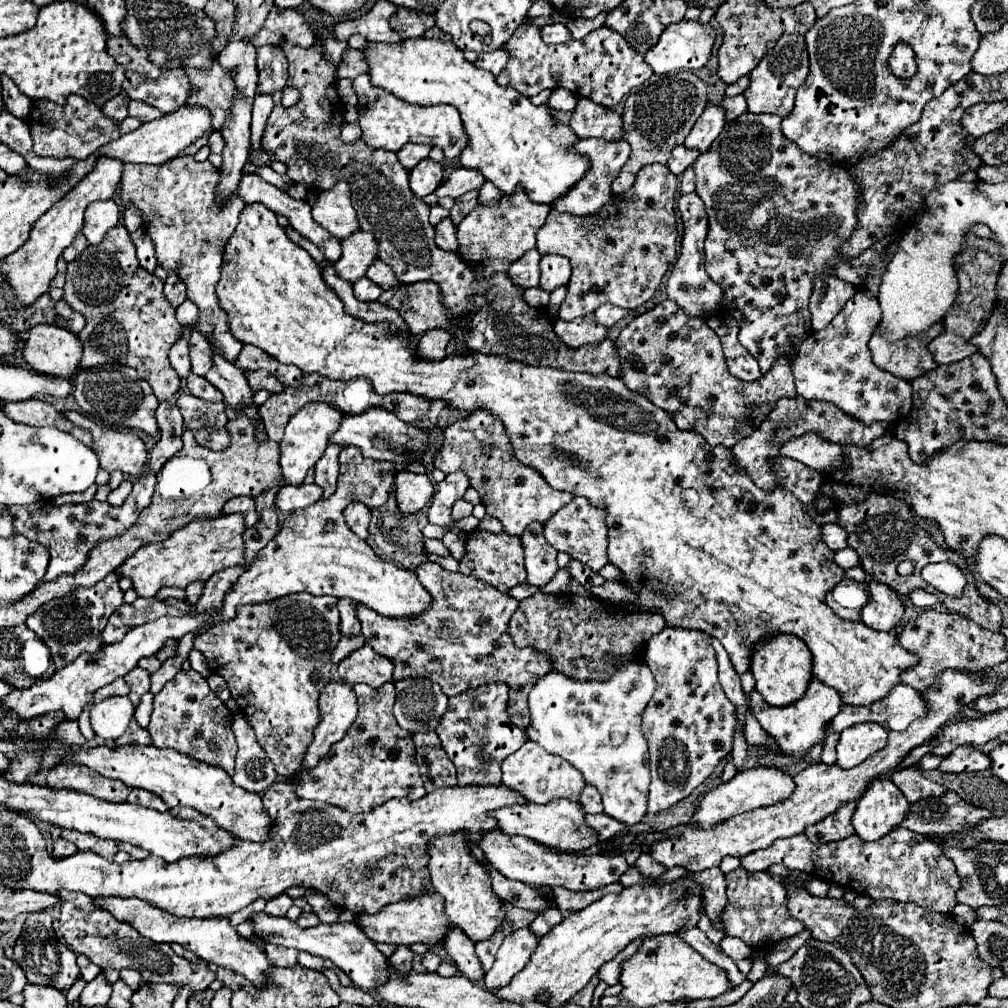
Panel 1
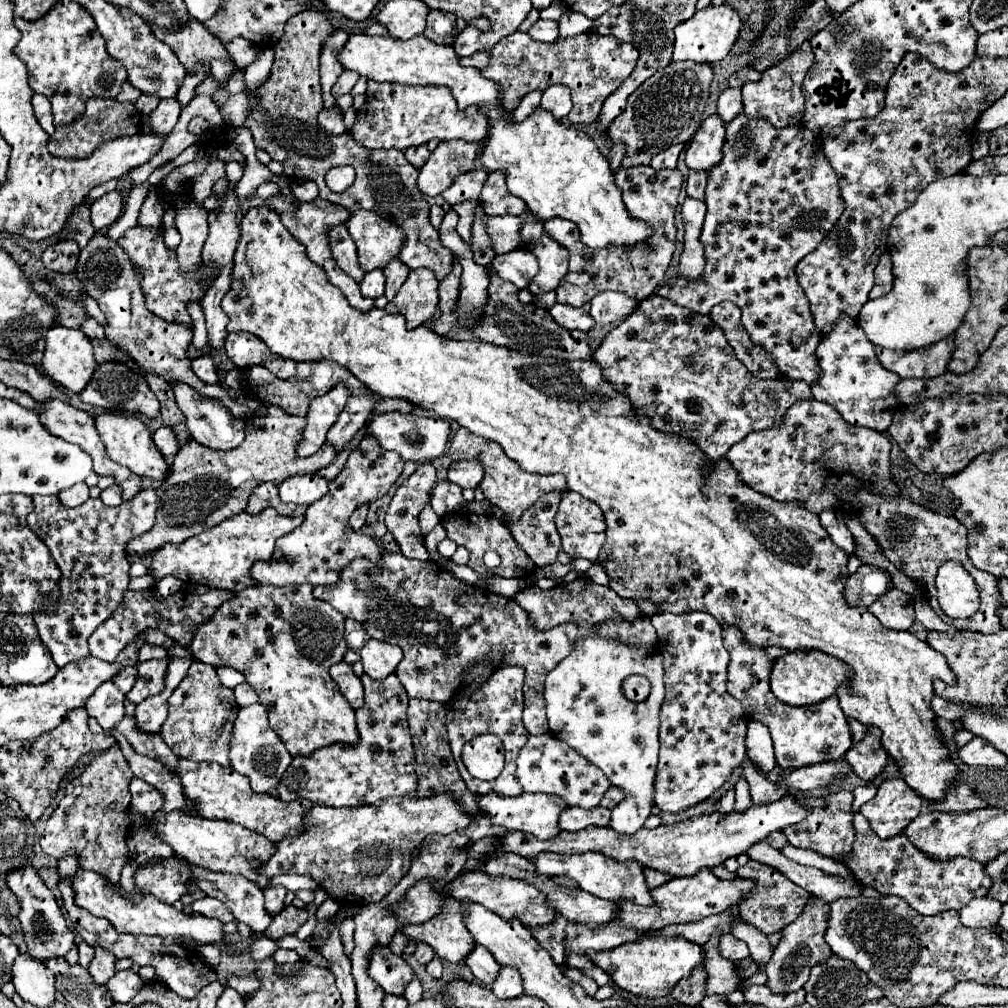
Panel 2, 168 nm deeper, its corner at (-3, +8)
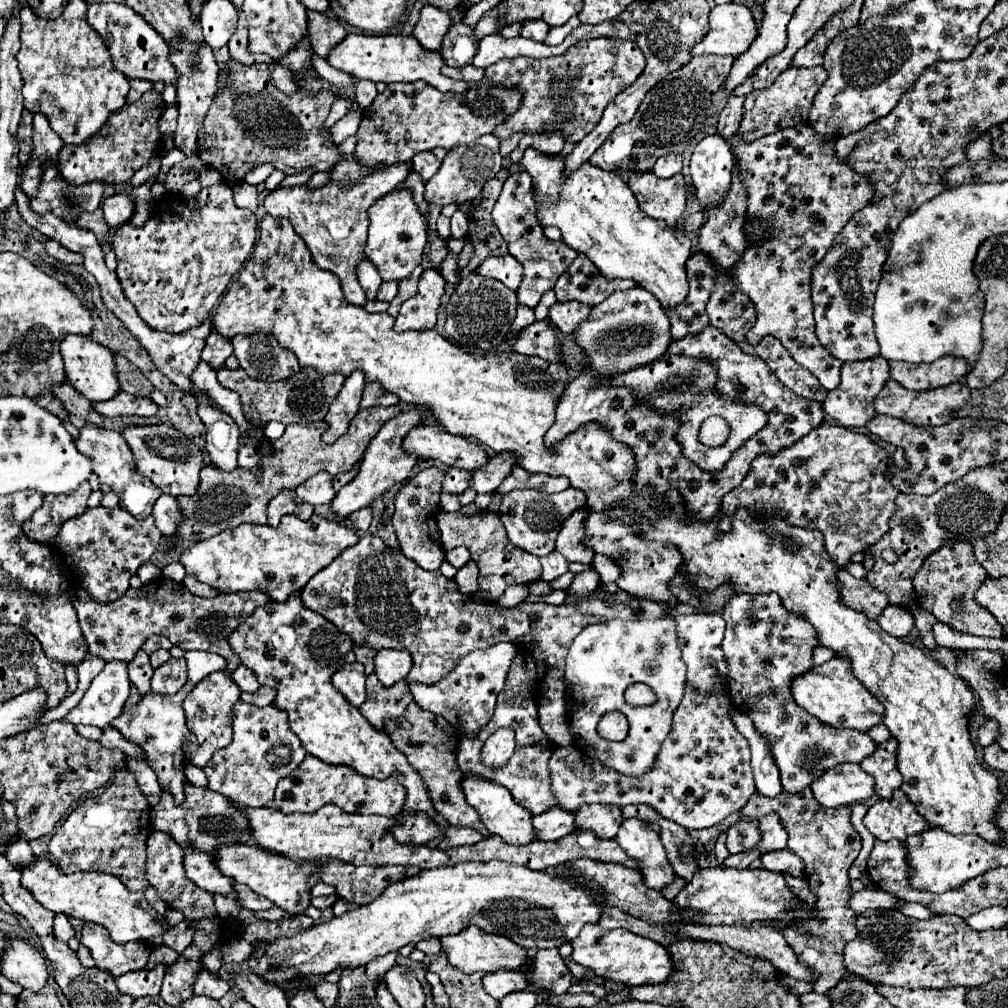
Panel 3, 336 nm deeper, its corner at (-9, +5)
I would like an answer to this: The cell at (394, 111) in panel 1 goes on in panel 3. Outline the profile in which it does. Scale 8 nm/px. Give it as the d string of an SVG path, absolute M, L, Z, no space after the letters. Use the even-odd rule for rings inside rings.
M421 80L389 84L363 112L361 126L355 134L357 146L353 156L363 166L377 166L409 162L415 154L437 146L451 150L455 144L471 144L509 120L521 106L521 98L523 92L519 88L509 90L489 80L471 86L463 96L457 96L457 100L447 100L445 94Z

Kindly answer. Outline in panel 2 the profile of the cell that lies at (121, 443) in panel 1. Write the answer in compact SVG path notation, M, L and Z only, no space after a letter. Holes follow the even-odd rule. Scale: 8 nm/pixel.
M103 413L103 415L97 415L95 417L95 427L99 431L101 441L105 443L105 449L107 449L109 459L113 459L115 463L127 467L129 471L133 471L139 477L165 479L165 475L169 471L169 465L165 463L163 455L155 447L153 439L149 435L149 429L137 417L133 417L133 415L125 417L125 415L109 415L109 413Z

